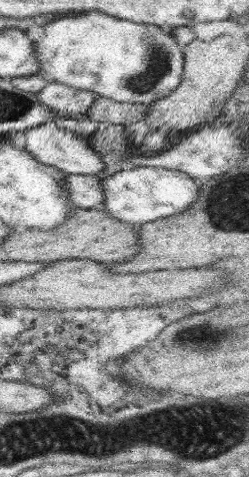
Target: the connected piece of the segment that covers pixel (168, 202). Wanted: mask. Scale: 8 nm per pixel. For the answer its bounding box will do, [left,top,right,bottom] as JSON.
[100,167,199,225]

